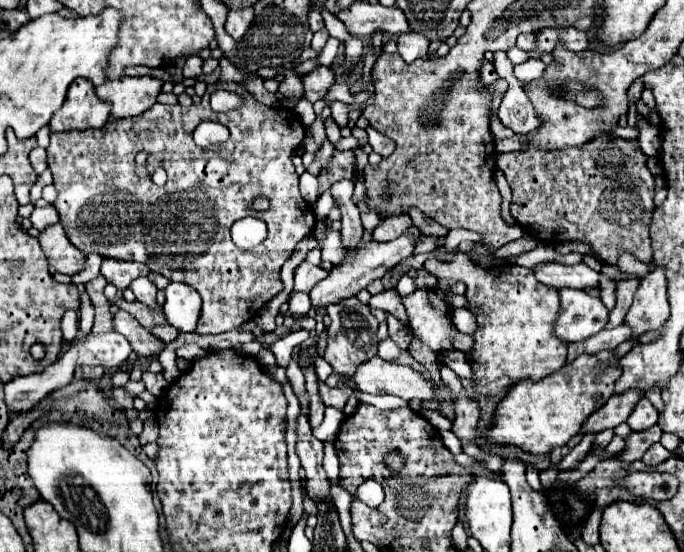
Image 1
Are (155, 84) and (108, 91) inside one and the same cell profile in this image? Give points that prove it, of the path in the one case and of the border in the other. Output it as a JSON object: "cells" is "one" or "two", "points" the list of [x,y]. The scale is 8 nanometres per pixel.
{"cells":"one","points":[[127,91]]}

